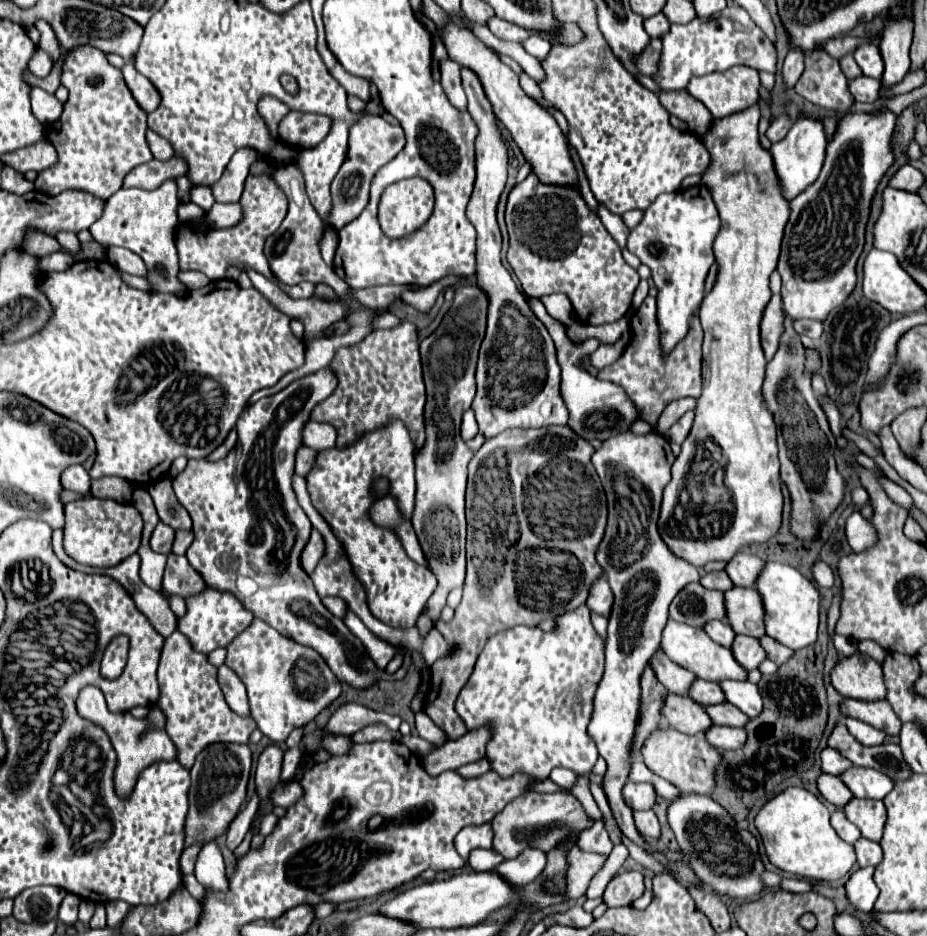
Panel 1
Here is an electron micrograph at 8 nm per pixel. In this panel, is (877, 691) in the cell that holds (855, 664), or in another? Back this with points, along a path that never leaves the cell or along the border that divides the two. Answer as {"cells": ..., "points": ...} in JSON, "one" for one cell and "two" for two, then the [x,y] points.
{"cells":"one","points":[[859,690]]}

